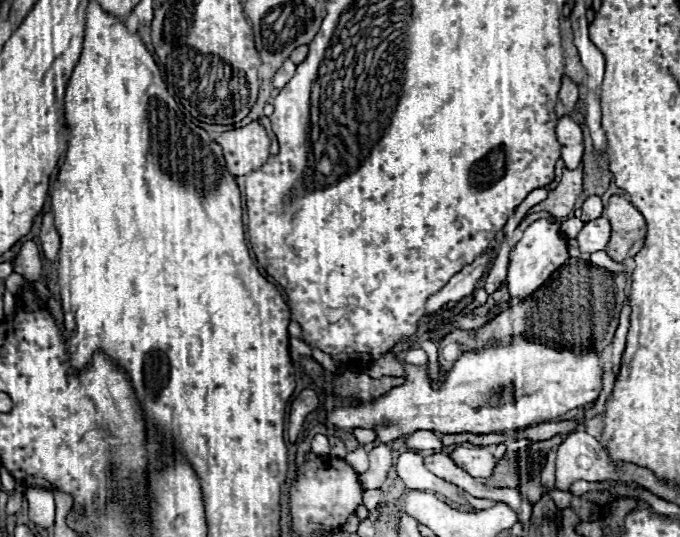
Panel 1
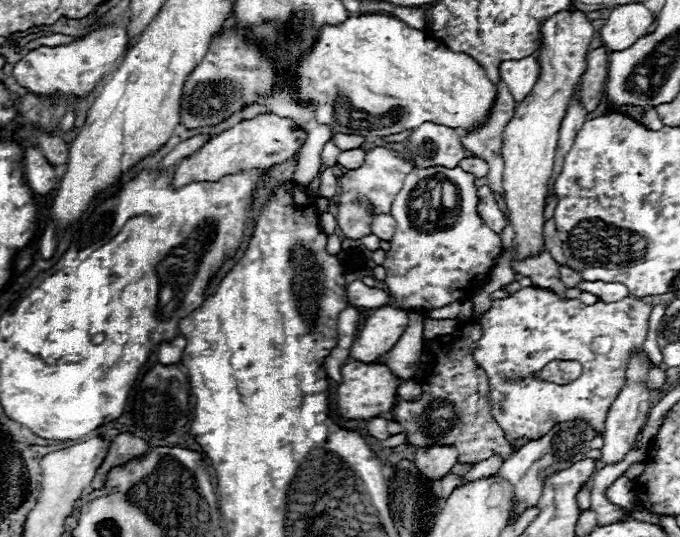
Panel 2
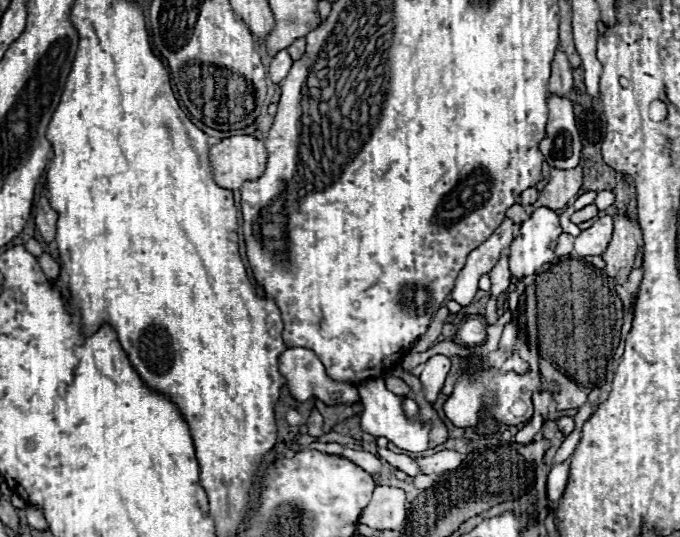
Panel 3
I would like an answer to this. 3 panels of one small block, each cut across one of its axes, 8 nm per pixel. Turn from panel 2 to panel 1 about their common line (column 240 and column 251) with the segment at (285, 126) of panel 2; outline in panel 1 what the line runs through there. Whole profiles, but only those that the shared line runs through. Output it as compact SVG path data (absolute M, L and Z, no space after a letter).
M250 122L242 128L222 132L216 142L224 150L228 172L234 176L254 172L270 158L270 136L260 122Z

